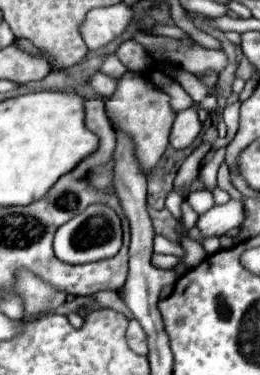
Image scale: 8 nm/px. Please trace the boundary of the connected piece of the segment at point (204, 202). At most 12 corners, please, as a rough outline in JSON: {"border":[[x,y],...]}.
{"border":[[209,190],[191,192],[187,202],[197,214],[207,212],[215,200]]}

